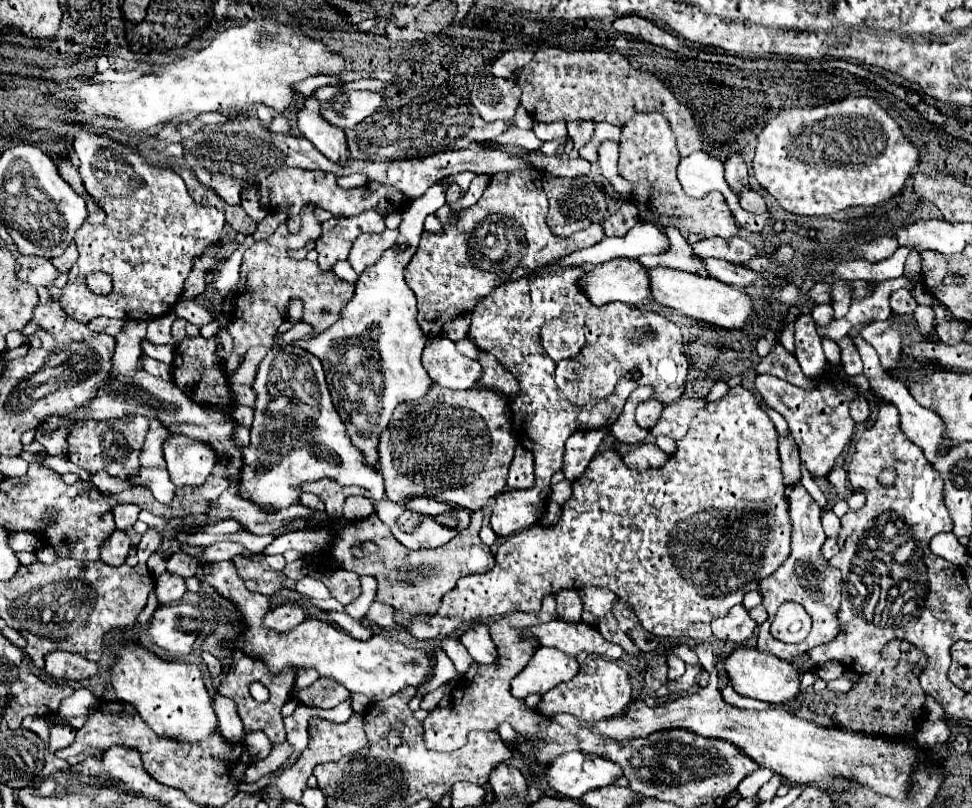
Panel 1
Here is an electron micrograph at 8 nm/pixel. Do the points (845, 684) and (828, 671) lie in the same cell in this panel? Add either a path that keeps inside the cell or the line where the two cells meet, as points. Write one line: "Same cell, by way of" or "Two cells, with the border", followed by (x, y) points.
Two cells, with the border (827, 683), (831, 682), (832, 680), (837, 680), (838, 678), (840, 678), (840, 676), (842, 676), (844, 671), (847, 670)

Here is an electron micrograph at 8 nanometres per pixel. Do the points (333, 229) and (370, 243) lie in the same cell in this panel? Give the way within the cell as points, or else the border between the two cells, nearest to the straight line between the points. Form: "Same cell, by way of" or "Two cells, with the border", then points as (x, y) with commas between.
Two cells, with the border (347, 261), (353, 243), (361, 235), (381, 234), (386, 229)

